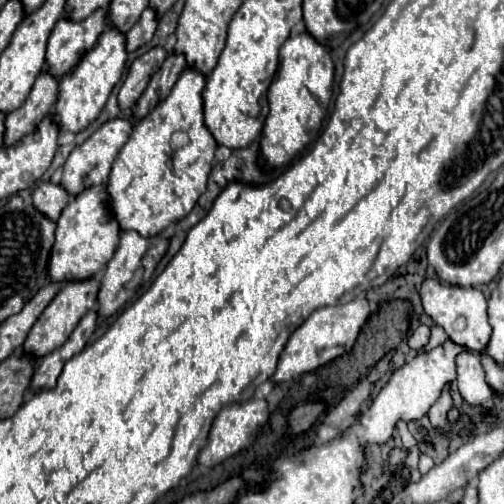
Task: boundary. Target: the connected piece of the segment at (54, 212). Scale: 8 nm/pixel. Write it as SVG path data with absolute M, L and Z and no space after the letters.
M45 181L33 191L35 209L45 217L49 217L51 221L57 221L61 209L65 209L67 203L69 203L69 195L61 185L51 185Z

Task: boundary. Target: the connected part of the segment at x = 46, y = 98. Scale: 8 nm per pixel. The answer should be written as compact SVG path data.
M43 71L37 77L23 107L5 117L5 133L3 133L5 145L15 145L21 137L33 133L33 129L37 129L37 125L51 113L57 101L57 85L59 81L47 71Z

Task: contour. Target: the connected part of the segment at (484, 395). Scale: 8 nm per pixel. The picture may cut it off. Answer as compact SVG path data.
M461 351L455 359L457 363L457 385L463 399L469 405L481 405L485 409L493 407L493 391L485 381L485 371L477 355Z

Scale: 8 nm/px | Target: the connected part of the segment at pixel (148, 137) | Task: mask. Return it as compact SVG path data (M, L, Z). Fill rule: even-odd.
M185 69L179 75L179 81L171 89L169 97L161 101L161 105L157 105L143 121L139 121L133 127L129 141L119 151L113 163L109 181L105 183L105 191L109 193L109 211L113 219L119 223L121 231L133 229L143 237L155 237L163 229L167 229L171 223L181 221L193 209L199 195L205 191L217 143L203 123L203 101L201 101L203 87L205 87L205 77L201 77L201 73L193 73L193 69ZM175 131L185 131L189 133L189 139L191 139L189 145L179 151L171 151L171 145L169 145L169 139Z

